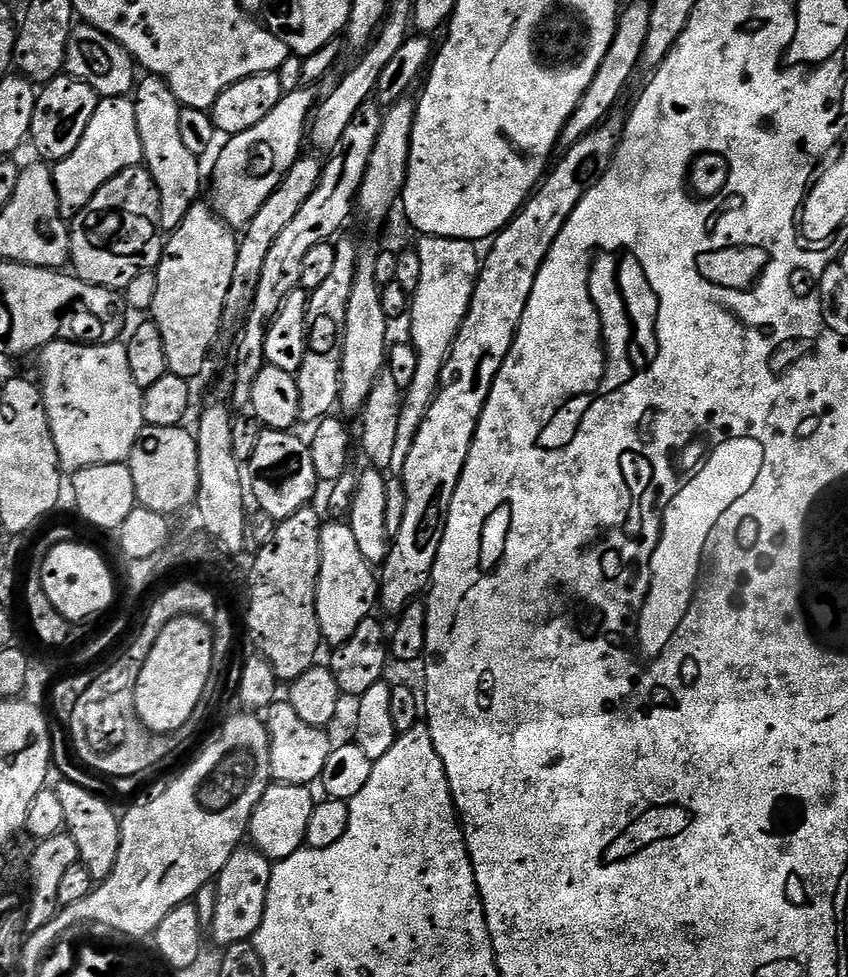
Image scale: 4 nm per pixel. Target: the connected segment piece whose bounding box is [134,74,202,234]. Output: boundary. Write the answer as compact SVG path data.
M145 75L134 89L136 113L138 114L138 138L142 138L144 151L143 163L158 186L160 199L160 226L165 233L172 233L190 214L190 206L201 199L200 196L200 164L201 157L190 154L182 142L182 134L178 131L181 102L170 90L170 86L161 76Z

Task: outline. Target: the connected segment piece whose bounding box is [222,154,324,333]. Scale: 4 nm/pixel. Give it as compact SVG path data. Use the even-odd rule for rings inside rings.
M301 154L290 166L290 170L282 178L282 182L262 202L262 210L254 214L254 218L248 223L247 228L243 229L242 235L238 240L238 262L234 262L234 278L230 282L230 294L226 294L226 306L224 307L224 322L222 325L225 333L235 333L241 327L246 313L252 307L253 296L258 290L258 278L262 274L262 266L266 262L266 254L270 254L270 246L274 246L282 230L286 230L288 223L298 215L298 210L302 210L302 205L306 203L306 198L314 194L314 186L322 178L324 160L321 157L308 156Z

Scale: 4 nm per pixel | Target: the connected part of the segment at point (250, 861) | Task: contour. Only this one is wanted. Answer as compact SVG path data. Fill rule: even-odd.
M241 846L234 854L230 854L230 862L222 866L220 875L214 881L216 905L214 906L214 922L210 929L211 939L213 936L220 946L251 941L262 922L272 865L273 861L267 860L255 846Z

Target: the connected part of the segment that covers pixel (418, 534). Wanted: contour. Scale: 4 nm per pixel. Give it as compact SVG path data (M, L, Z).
M612 118L595 128L590 134L586 134L586 138L570 146L570 150L559 157L561 160L557 164L555 161L554 167L545 175L536 191L528 197L528 201L517 212L516 217L501 232L496 233L491 241L492 249L489 250L488 256L486 252L483 257L480 275L476 277L472 304L454 338L448 360L440 371L440 386L436 390L436 397L432 399L431 406L422 418L422 426L418 426L418 434L414 434L414 446L410 446L410 454L406 454L402 473L406 494L405 514L402 517L401 529L391 541L388 556L384 559L382 565L384 576L382 572L378 580L378 600L382 608L384 604L388 612L393 612L393 614L403 612L419 597L416 595L420 591L423 593L429 587L432 567L438 558L438 546L442 546L442 534L446 530L454 490L462 478L462 470L470 454L470 446L480 415L490 398L494 378L498 370L502 370L502 362L506 362L506 354L510 354L510 346L522 322L526 302L530 302L530 290L534 290L534 278L538 278L538 270L542 270L542 262L546 254L550 254L550 246L554 246L554 238L562 234L562 226L566 226L570 214L574 214L574 206L582 202L585 194L600 181L602 174L606 174L606 170L612 165L616 148L620 144L621 131L621 121Z

